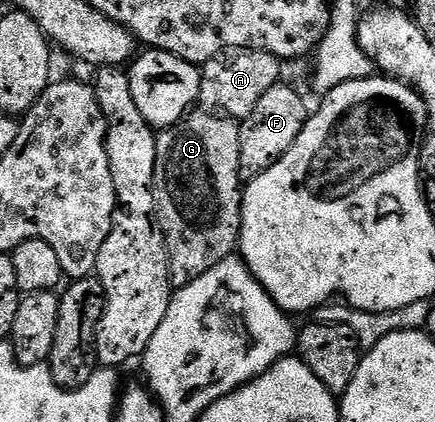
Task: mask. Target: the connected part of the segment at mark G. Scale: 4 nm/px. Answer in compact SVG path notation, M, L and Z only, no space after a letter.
M212 111L197 112L186 113L179 123L157 133L153 198L169 252L171 281L177 287L234 256L241 240L240 124Z

